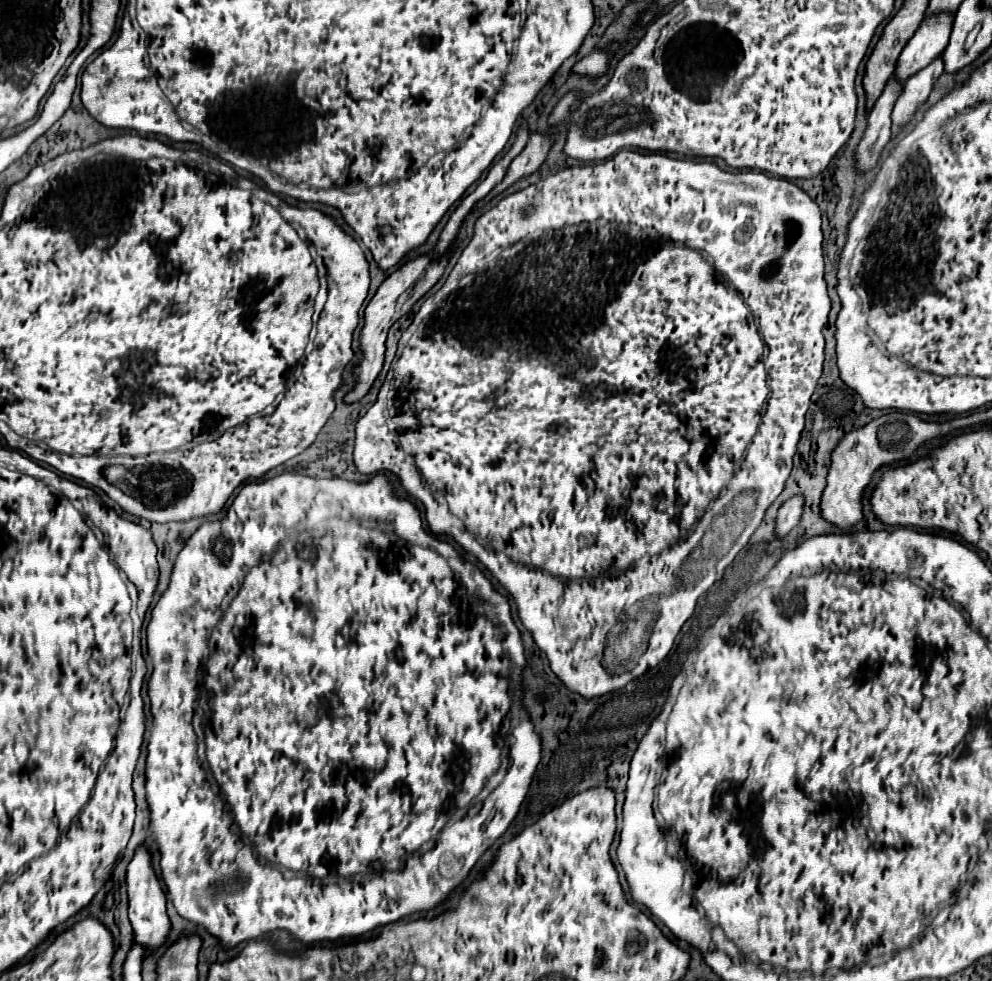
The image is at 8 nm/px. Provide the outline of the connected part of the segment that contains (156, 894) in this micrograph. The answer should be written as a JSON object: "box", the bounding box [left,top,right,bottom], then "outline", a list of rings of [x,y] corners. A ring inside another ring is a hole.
{"box":[127,846,171,950],"outline":[[[147,846],[135,848],[135,854],[127,866],[127,886],[129,886],[129,920],[135,930],[135,940],[153,950],[165,942],[171,924],[165,912],[165,894],[161,890],[159,878],[155,876]]]}

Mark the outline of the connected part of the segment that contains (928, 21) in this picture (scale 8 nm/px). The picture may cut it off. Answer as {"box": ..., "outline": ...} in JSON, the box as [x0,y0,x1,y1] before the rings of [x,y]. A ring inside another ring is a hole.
{"box":[895,12,953,82],"outline":[[[939,12],[937,16],[929,16],[921,22],[919,30],[913,34],[899,56],[895,72],[901,82],[905,82],[913,72],[925,68],[933,56],[939,56],[947,48],[953,20],[953,12]]]}

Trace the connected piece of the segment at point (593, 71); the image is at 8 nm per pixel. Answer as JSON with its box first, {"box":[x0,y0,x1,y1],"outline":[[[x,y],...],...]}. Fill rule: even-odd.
{"box":[573,52,609,76],"outline":[[[591,52],[589,56],[581,58],[575,66],[573,66],[573,72],[577,74],[589,74],[589,76],[599,76],[607,70],[607,62],[609,62],[609,56],[607,52]]]}

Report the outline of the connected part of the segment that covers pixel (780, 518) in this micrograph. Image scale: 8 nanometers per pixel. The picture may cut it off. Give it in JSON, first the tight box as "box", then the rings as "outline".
{"box":[777,494,805,536],"outline":[[[797,494],[779,508],[779,514],[777,514],[777,534],[779,536],[785,536],[791,528],[795,528],[799,524],[803,506],[805,506],[805,496]]]}

